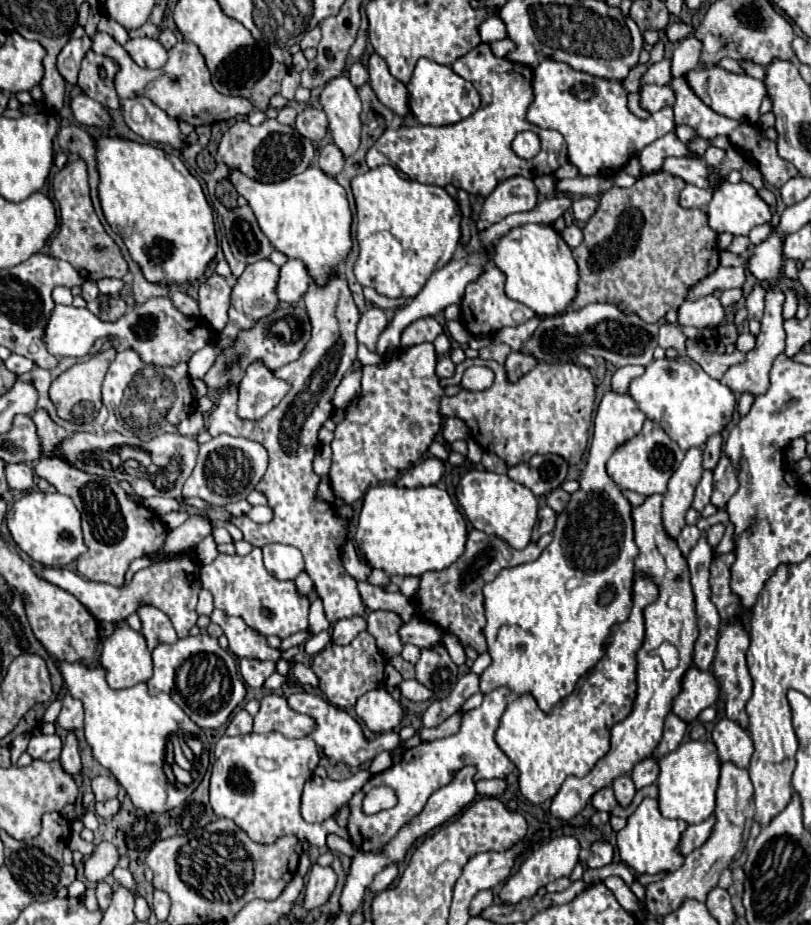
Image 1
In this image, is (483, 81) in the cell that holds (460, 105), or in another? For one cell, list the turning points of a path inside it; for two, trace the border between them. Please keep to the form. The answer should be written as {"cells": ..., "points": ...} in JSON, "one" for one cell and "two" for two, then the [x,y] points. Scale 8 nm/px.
{"cells":"two","points":[[443,127],[456,124],[456,122],[468,118],[481,106],[481,98],[474,85],[469,80],[458,76],[457,72],[454,72]]}

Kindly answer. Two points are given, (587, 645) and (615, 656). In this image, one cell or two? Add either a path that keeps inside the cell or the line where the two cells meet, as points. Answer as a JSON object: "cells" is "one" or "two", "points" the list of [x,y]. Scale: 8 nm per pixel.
{"cells":"two","points":[[577,684],[580,678],[587,674],[598,663],[598,660],[604,656],[605,643],[610,635],[612,626],[615,623],[628,619]]}

